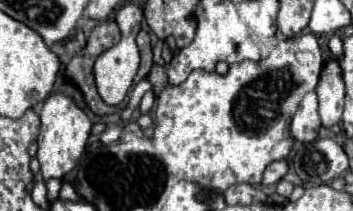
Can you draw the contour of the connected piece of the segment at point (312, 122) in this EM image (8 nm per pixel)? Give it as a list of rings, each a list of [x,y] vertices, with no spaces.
[[[310,92],[304,96],[298,112],[292,118],[292,138],[298,142],[314,142],[318,138],[318,130],[320,130],[320,116],[318,116],[318,100],[316,100],[316,92]]]

